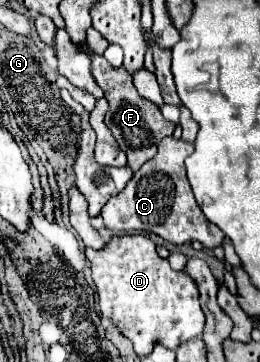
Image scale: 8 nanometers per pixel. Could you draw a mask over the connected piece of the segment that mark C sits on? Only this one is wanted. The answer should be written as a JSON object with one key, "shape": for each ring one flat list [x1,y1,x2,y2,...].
{"shape":[[165,138,157,144,157,156,149,160,139,172,133,174,121,194,107,200,101,210,101,218,109,230,119,232,153,232,171,244,187,244,199,240,205,248,215,248,223,242,223,232,205,220,201,208,197,208,191,184,185,174,185,158,193,152,193,144]]}

